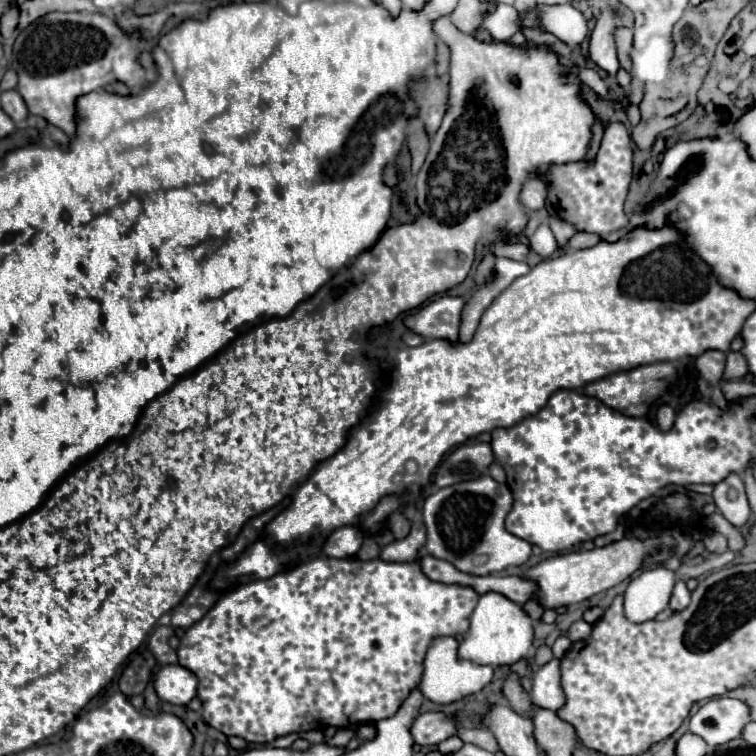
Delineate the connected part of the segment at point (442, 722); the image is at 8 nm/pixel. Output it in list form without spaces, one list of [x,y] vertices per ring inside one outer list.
[[[423,713],[411,725],[413,741],[419,745],[439,745],[455,735],[455,719],[445,713]]]

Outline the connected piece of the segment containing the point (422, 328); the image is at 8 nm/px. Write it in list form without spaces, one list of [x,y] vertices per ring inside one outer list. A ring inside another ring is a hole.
[[[441,295],[439,299],[421,307],[415,315],[407,315],[403,325],[423,339],[447,339],[457,343],[463,307],[465,297]]]

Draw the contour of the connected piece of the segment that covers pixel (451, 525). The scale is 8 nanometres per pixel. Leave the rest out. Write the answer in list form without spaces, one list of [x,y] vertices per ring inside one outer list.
[[[489,475],[473,481],[443,487],[423,505],[423,521],[427,525],[427,553],[445,559],[459,571],[469,575],[489,575],[511,565],[523,565],[531,555],[531,545],[507,533],[503,521],[511,511],[513,497],[507,485],[497,483]]]

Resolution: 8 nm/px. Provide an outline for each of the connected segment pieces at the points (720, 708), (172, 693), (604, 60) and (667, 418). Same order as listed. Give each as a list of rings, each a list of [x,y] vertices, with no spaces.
[[[717,697],[707,701],[689,719],[689,731],[703,737],[707,745],[721,747],[741,735],[745,723],[751,721],[749,715],[751,709],[747,703],[729,697]]]
[[[165,665],[155,675],[155,691],[163,701],[187,705],[197,695],[197,677],[181,665]]]
[[[605,11],[597,21],[597,27],[593,29],[589,43],[589,59],[611,77],[615,77],[619,71],[613,31],[615,31],[615,15],[613,11]]]
[[[669,405],[659,407],[659,411],[657,411],[659,429],[661,429],[661,431],[669,431],[669,429],[673,427],[673,421],[675,421],[675,411],[673,411]]]

